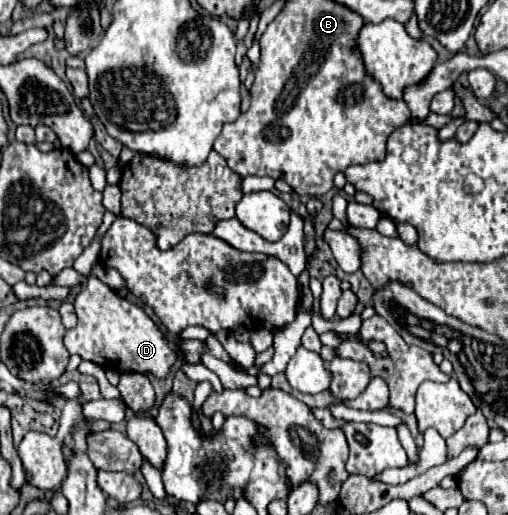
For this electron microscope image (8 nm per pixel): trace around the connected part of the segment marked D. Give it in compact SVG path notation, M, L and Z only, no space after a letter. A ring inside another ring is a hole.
M89 278L83 290L75 296L75 312L77 326L67 330L65 346L69 354L77 354L83 360L91 360L105 370L119 372L141 372L153 374L159 380L165 380L171 372L171 366L181 356L187 364L199 364L201 356L209 352L205 340L181 340L175 342L165 338L161 328L145 314L145 310L137 304L131 304L123 296L119 296L113 288L103 284L97 278Z

